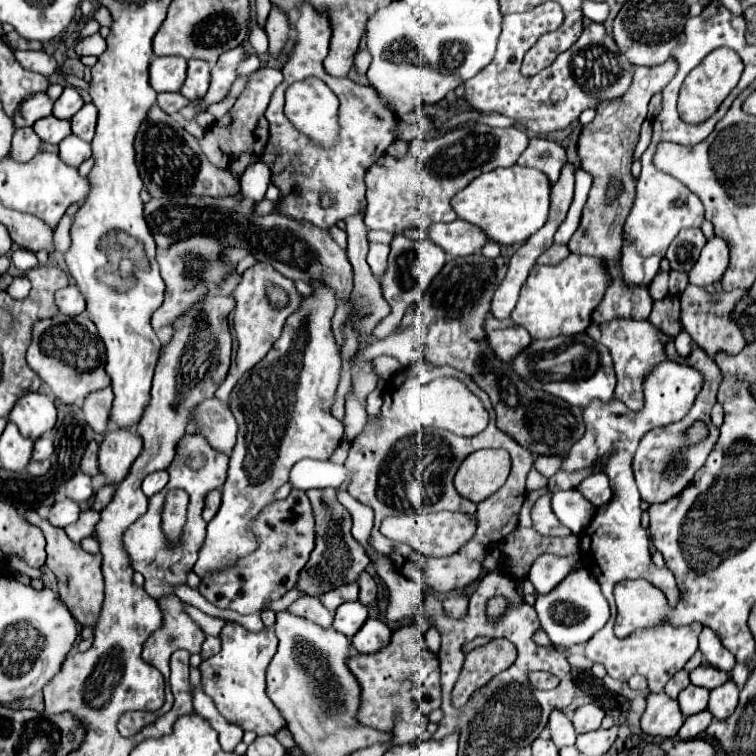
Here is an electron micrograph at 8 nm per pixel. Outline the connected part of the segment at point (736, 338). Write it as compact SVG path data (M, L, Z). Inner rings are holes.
M688 284L686 290L682 292L682 326L692 336L692 340L710 358L714 358L718 352L736 356L746 346L746 340L744 340L742 332L738 332L736 324L732 324L728 320L728 314L730 314L730 310L734 306L734 296L742 296L742 290L738 290L738 292L716 292L716 294L708 294L704 288ZM712 300L720 300L720 302L712 304Z

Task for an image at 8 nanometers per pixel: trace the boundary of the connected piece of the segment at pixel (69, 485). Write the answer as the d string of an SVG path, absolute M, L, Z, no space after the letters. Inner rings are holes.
M78 472L78 474L74 474L74 476L66 482L64 490L66 490L66 496L72 498L74 502L88 502L88 500L92 498L92 494L94 494L92 478L86 476L84 472Z

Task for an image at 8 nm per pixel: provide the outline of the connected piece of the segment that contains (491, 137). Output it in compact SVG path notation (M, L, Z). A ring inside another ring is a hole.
M476 126L476 128L464 128L450 132L438 140L424 140L416 138L410 142L410 152L406 158L396 160L392 156L384 156L370 168L366 174L366 200L368 208L364 214L364 224L368 230L388 230L392 234L400 234L402 230L408 228L420 228L428 230L432 224L438 222L454 222L458 216L454 214L450 200L466 186L470 184L476 176L490 172L500 166L512 166L516 164L518 156L526 150L528 136L520 128L490 128L490 126Z

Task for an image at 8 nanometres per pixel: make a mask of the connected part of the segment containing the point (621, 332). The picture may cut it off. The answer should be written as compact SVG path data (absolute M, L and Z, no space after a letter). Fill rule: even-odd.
M614 318L604 324L590 324L586 328L586 334L596 342L606 344L606 348L610 350L614 368L618 372L616 398L620 402L624 402L630 410L636 410L636 412L640 412L644 408L644 380L646 380L646 376L650 376L650 370L664 360L680 360L674 342L665 343L664 346L662 334L648 320L636 322L630 318Z

